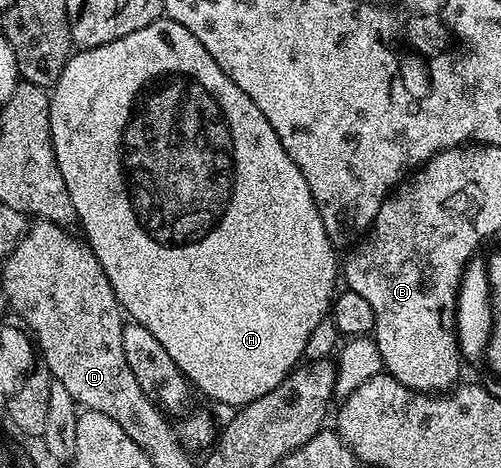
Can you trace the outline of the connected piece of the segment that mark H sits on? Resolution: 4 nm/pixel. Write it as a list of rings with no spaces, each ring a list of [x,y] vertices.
[[[167,16],[154,19],[150,24],[146,24],[146,28],[138,28],[138,32],[130,32],[130,36],[122,36],[122,40],[114,40],[110,44],[102,44],[98,48],[89,50],[77,49],[69,57],[66,68],[62,68],[62,76],[58,76],[56,85],[51,87],[48,103],[50,104],[50,136],[54,144],[54,156],[58,160],[58,168],[62,168],[62,180],[66,180],[66,192],[70,192],[72,209],[79,229],[84,229],[82,234],[86,239],[86,245],[91,248],[96,259],[102,264],[102,268],[114,288],[116,299],[120,301],[121,311],[131,321],[149,329],[151,335],[162,344],[162,347],[166,348],[167,354],[181,369],[191,385],[197,391],[200,389],[212,402],[221,402],[239,408],[258,400],[258,396],[266,396],[266,392],[270,392],[270,388],[278,388],[278,384],[282,384],[282,380],[286,380],[289,372],[301,365],[306,339],[309,338],[310,331],[318,324],[318,320],[329,317],[332,300],[338,290],[338,285],[336,286],[336,278],[338,282],[338,262],[336,266],[338,250],[332,245],[330,236],[326,236],[326,224],[322,224],[322,216],[310,196],[310,184],[306,184],[306,176],[302,176],[298,164],[294,164],[294,160],[290,160],[286,148],[282,148],[282,140],[278,140],[278,132],[274,132],[274,128],[270,128],[270,120],[266,120],[266,116],[262,116],[262,112],[258,112],[258,104],[254,104],[254,100],[250,100],[250,96],[246,96],[246,92],[242,92],[242,88],[238,88],[238,84],[234,84],[234,80],[230,80],[230,76],[226,76],[226,72],[222,72],[222,68],[218,68],[214,56],[210,56],[210,52],[206,52],[206,48],[202,48],[202,44],[190,31],[182,28],[182,24],[178,24],[173,18]]]

